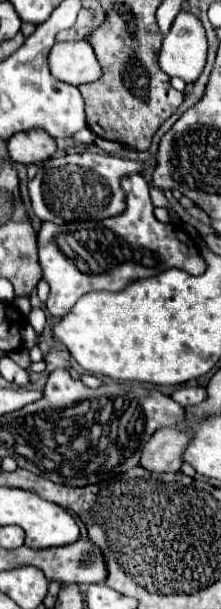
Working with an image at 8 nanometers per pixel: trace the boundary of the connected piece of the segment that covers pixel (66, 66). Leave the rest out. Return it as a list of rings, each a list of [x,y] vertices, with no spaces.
[[[84,40],[54,44],[48,62],[52,76],[72,86],[96,82],[102,76],[94,48]]]

